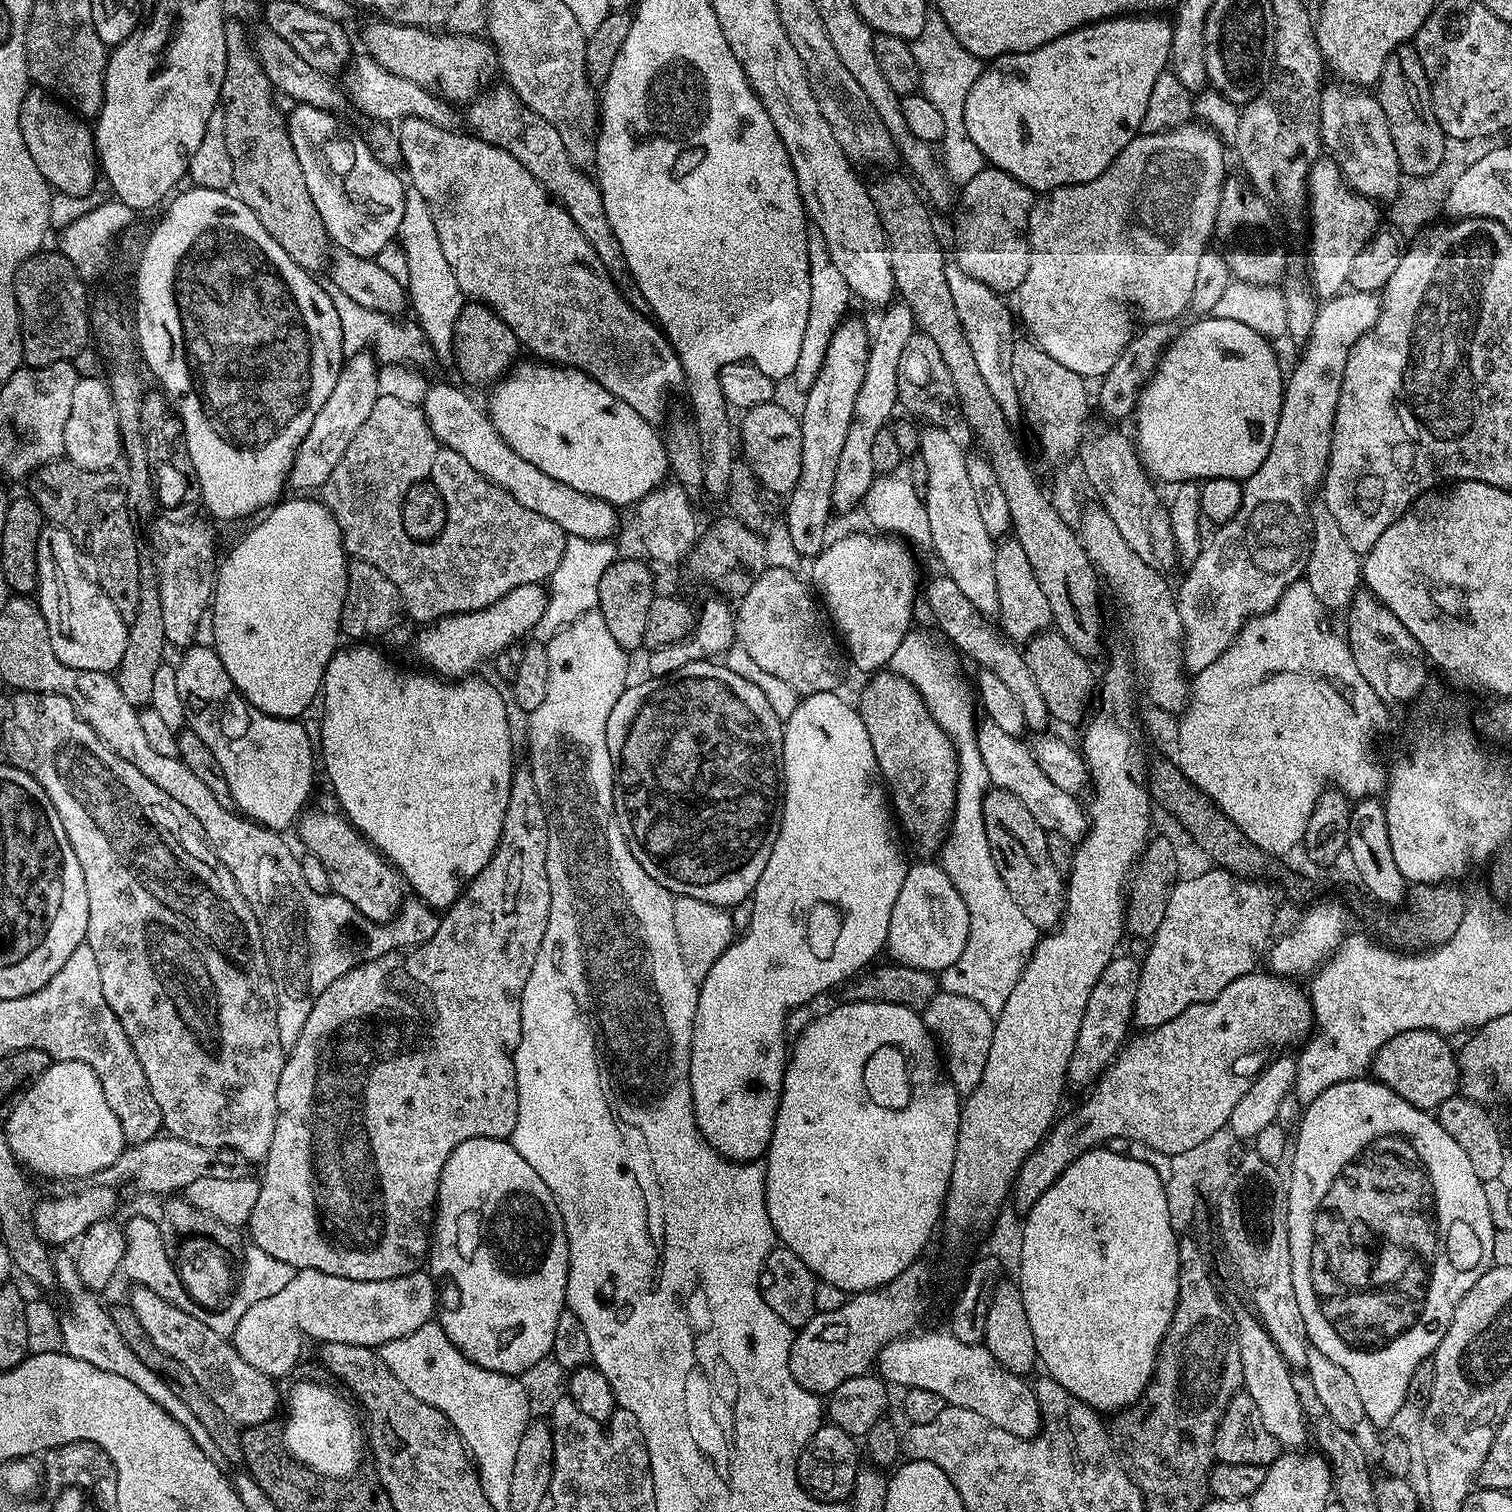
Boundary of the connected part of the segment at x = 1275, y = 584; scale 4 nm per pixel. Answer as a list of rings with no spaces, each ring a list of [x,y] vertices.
[[[1344,290],[1320,304],[1314,318],[1314,330],[1310,330],[1310,338],[1302,345],[1304,360],[1298,361],[1296,369],[1287,377],[1278,430],[1274,430],[1274,442],[1270,442],[1270,454],[1266,454],[1266,462],[1262,462],[1262,466],[1258,466],[1258,470],[1254,470],[1254,474],[1243,481],[1244,493],[1238,514],[1234,514],[1230,522],[1219,525],[1209,540],[1207,537],[1200,553],[1187,565],[1188,573],[1180,588],[1178,584],[1175,589],[1176,609],[1184,631],[1184,667],[1189,673],[1206,670],[1210,662],[1215,662],[1232,645],[1246,621],[1270,611],[1280,601],[1285,590],[1303,577],[1312,549],[1313,521],[1310,519],[1308,488],[1319,489],[1328,468],[1338,394],[1348,353],[1378,322],[1381,303],[1381,297],[1375,292]]]

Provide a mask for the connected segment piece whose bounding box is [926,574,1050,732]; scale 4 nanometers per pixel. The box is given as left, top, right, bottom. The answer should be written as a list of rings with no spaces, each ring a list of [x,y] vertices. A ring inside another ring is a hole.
[[[937,574],[926,586],[926,602],[943,634],[966,656],[976,662],[983,671],[992,672],[1021,703],[1025,727],[1032,732],[1042,732],[1050,724],[1046,702],[1035,685],[1033,674],[1026,665],[1023,653],[1006,641],[994,628],[987,625],[987,619],[964,597],[963,591],[949,576]],[[1016,648],[1016,649],[1015,649]]]

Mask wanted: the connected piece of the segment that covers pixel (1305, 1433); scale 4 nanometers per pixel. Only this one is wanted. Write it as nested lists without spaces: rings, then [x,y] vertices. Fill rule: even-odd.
[[[1251,1311],[1236,1312],[1234,1327],[1238,1342],[1238,1358],[1242,1358],[1243,1391],[1254,1398],[1254,1406],[1258,1406],[1258,1414],[1262,1414],[1262,1426],[1274,1434],[1281,1449],[1300,1450],[1304,1439],[1309,1439],[1310,1432],[1306,1427],[1306,1413],[1300,1405],[1298,1394],[1292,1381],[1294,1372],[1289,1368],[1282,1354],[1270,1338],[1264,1325]]]

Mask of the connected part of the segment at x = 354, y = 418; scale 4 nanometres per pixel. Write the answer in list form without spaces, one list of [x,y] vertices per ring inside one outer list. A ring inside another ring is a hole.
[[[365,350],[345,359],[338,382],[334,382],[334,390],[330,390],[330,398],[326,398],[322,410],[318,410],[314,423],[310,425],[310,434],[306,434],[306,438],[302,438],[302,446],[298,446],[288,475],[291,487],[320,490],[327,482],[346,446],[350,445],[350,440],[369,417],[375,400],[380,396],[379,372],[378,361],[371,351]]]

